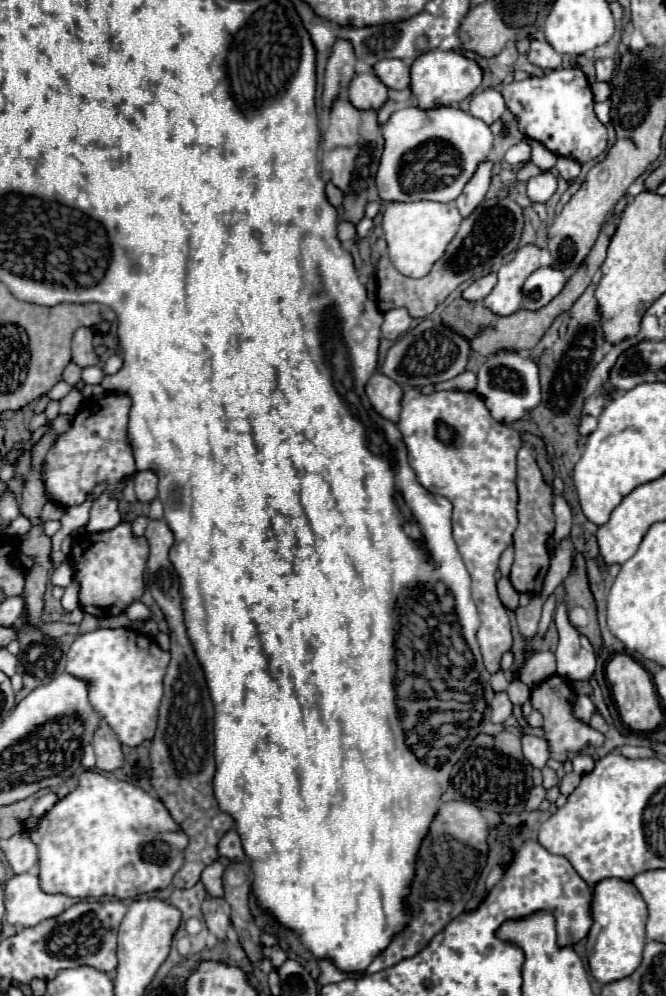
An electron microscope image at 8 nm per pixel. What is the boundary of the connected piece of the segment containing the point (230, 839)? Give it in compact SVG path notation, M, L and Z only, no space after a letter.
M230 830L222 836L222 840L218 842L218 854L224 858L230 858L230 860L244 860L246 858L242 844L240 844L240 836L236 830Z

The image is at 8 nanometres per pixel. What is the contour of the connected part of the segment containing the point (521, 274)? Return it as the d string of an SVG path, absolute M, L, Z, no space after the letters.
M526 244L522 248L516 250L516 256L508 262L508 264L502 264L500 270L498 270L498 284L494 286L494 290L484 298L484 306L488 310L492 310L496 316L510 316L514 314L518 308L520 308L520 302L522 302L522 286L526 282L526 278L538 270L542 266L542 250L534 244Z

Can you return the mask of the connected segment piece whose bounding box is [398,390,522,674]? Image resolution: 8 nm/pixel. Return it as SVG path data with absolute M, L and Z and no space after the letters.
M408 390L402 398L402 414L398 420L398 428L404 436L408 446L410 466L416 472L418 482L432 494L440 494L454 504L454 542L458 552L472 576L472 598L476 602L480 614L480 630L478 630L478 644L484 656L484 664L490 674L500 670L502 654L512 648L512 632L510 632L510 618L508 610L498 598L496 590L496 570L500 554L512 546L512 534L518 526L516 504L518 504L518 490L516 490L516 454L522 448L520 432L512 426L496 422L482 398L476 392L432 392L428 396L420 394L418 390Z

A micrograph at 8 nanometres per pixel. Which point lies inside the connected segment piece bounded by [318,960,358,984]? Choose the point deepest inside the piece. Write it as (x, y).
(329, 974)

